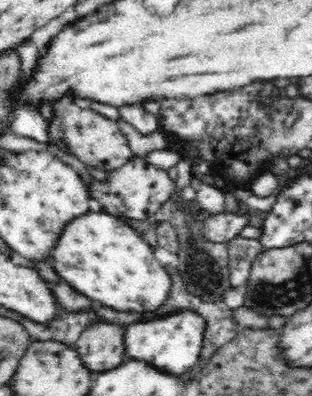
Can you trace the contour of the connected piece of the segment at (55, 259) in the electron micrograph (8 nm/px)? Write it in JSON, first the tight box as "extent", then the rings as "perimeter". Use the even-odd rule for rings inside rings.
{"extent":[52,212,172,312],"perimeter":[[[104,212],[76,218],[76,222],[64,230],[56,244],[56,254],[52,254],[52,266],[84,296],[124,312],[154,312],[166,304],[172,286],[170,274],[156,260],[144,238],[120,218]]]}

